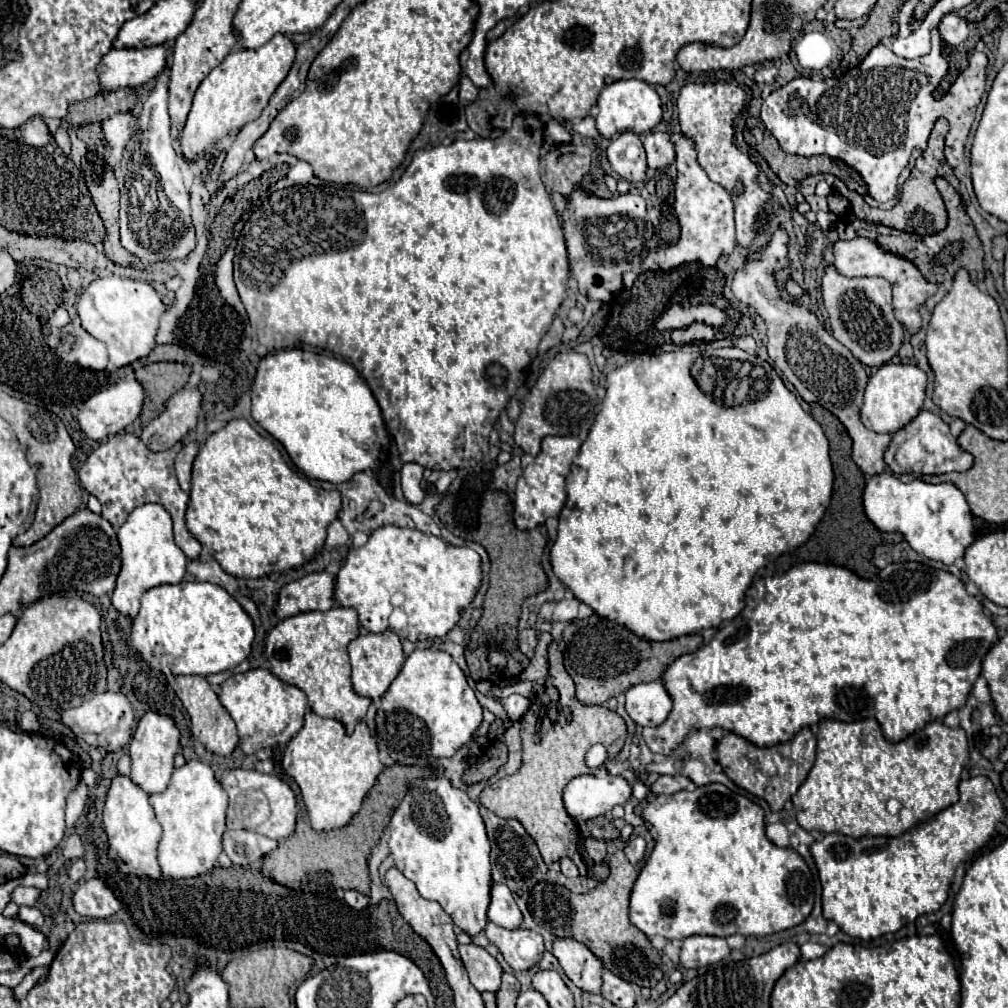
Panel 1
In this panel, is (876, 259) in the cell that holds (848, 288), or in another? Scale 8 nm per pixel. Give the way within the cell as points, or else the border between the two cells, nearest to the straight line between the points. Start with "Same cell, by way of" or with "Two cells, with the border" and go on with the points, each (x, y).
Two cells, with the border (834, 264), (837, 271), (841, 275), (845, 275), (845, 277), (882, 277), (889, 281), (892, 285), (892, 306), (895, 319), (906, 329), (908, 335)

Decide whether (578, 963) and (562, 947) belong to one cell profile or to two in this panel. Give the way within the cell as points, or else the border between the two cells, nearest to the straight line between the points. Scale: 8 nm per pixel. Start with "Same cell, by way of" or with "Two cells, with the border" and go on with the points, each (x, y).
Same cell, by way of (568, 958)

